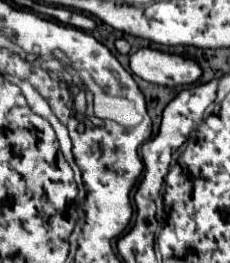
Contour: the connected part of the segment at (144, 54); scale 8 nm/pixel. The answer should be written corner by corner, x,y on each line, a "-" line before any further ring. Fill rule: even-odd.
143,48
131,56
131,70
139,78
161,86
193,84
201,76
201,66
191,58
153,48

